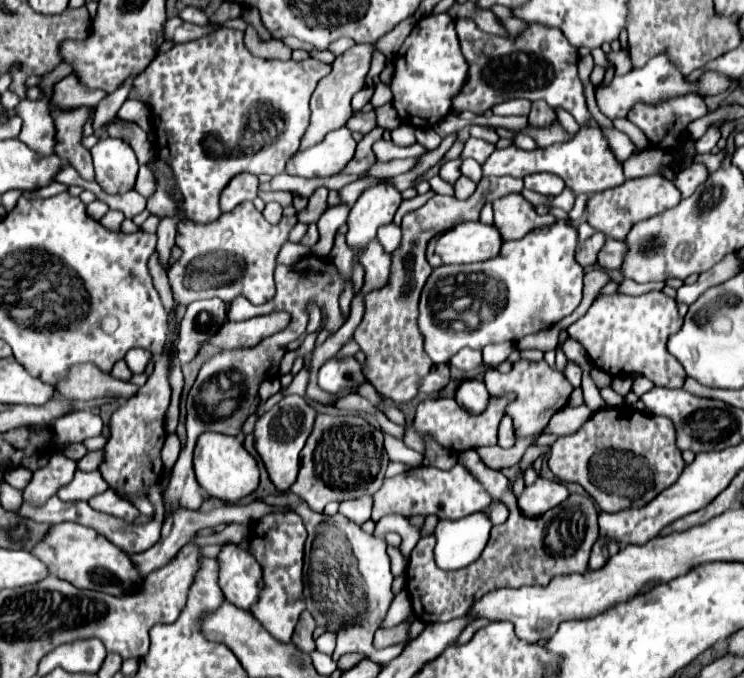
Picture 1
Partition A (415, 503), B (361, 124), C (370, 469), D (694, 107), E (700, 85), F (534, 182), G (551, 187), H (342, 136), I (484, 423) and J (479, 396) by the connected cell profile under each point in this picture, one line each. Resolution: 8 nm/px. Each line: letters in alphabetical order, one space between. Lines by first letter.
A
B
C
D
E
F G
H
I
J

